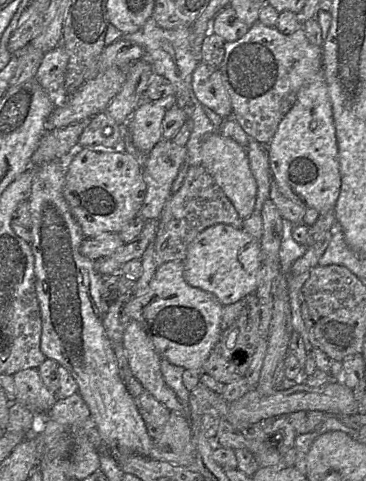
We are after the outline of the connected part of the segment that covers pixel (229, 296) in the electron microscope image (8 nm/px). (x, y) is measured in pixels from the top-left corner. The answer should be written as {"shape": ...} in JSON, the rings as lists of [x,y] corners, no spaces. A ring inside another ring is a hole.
{"shape":[[[219,223],[204,229],[193,239],[187,248],[183,263],[186,283],[212,293],[225,306],[256,292],[263,264],[263,252],[260,242],[243,228]]]}

